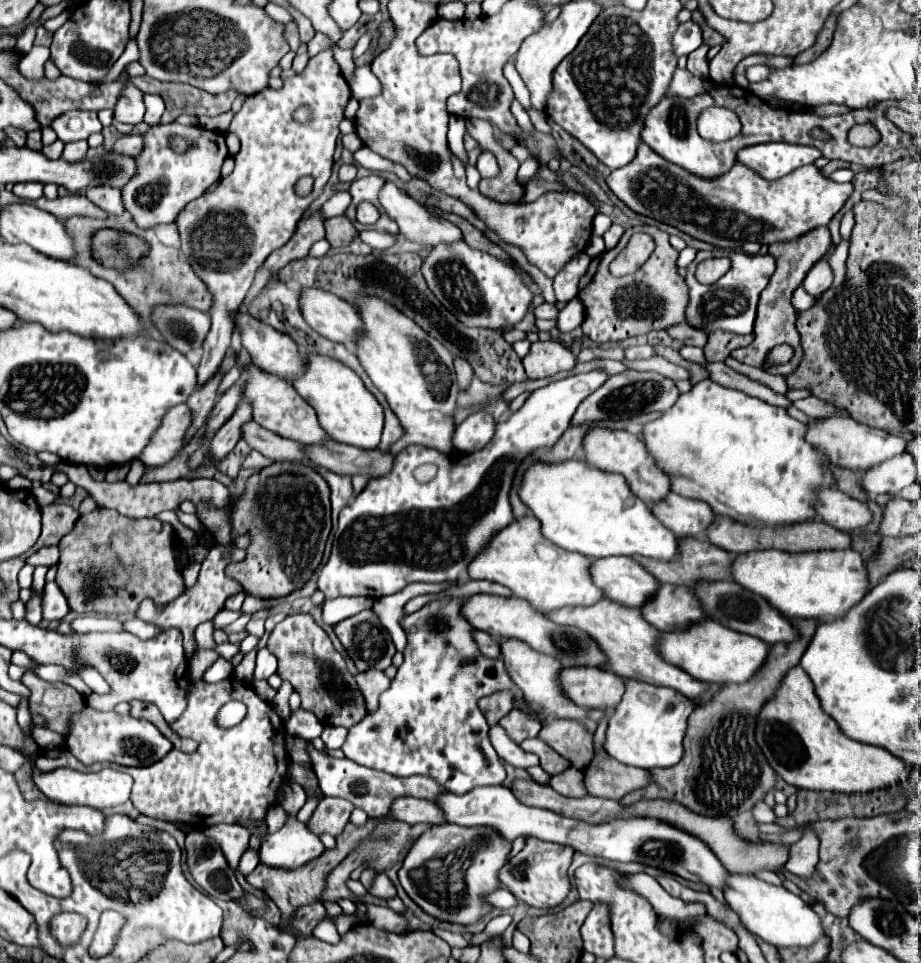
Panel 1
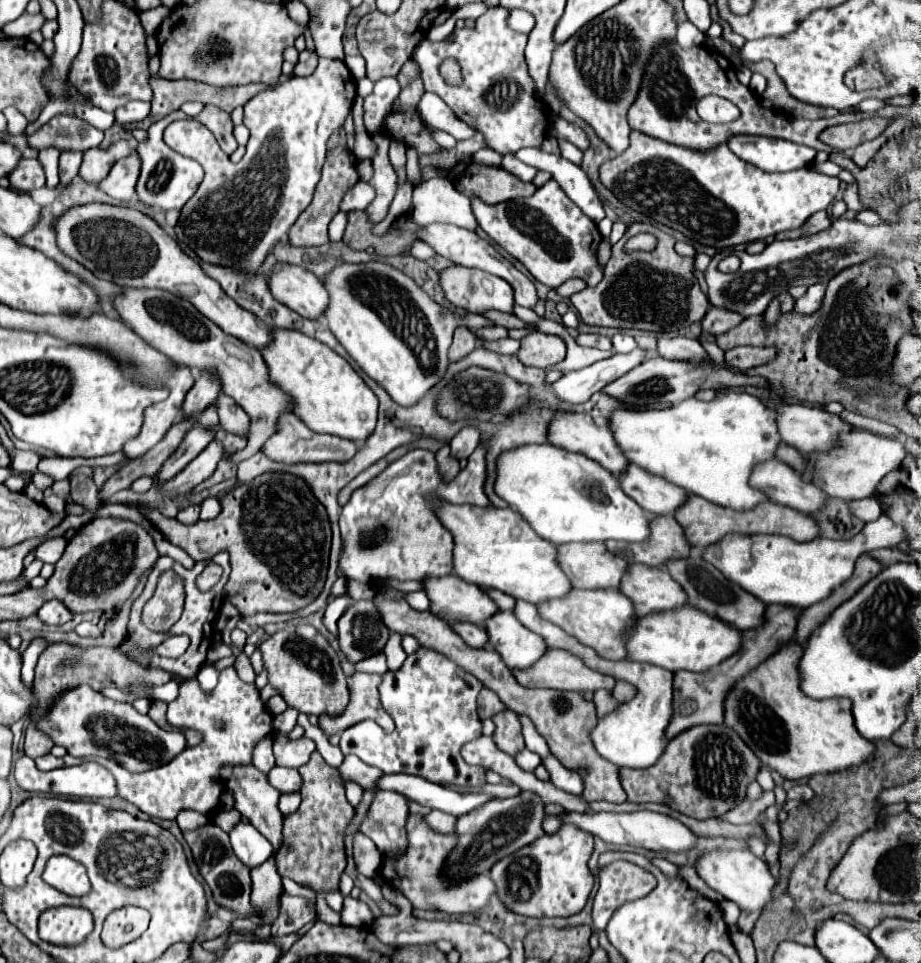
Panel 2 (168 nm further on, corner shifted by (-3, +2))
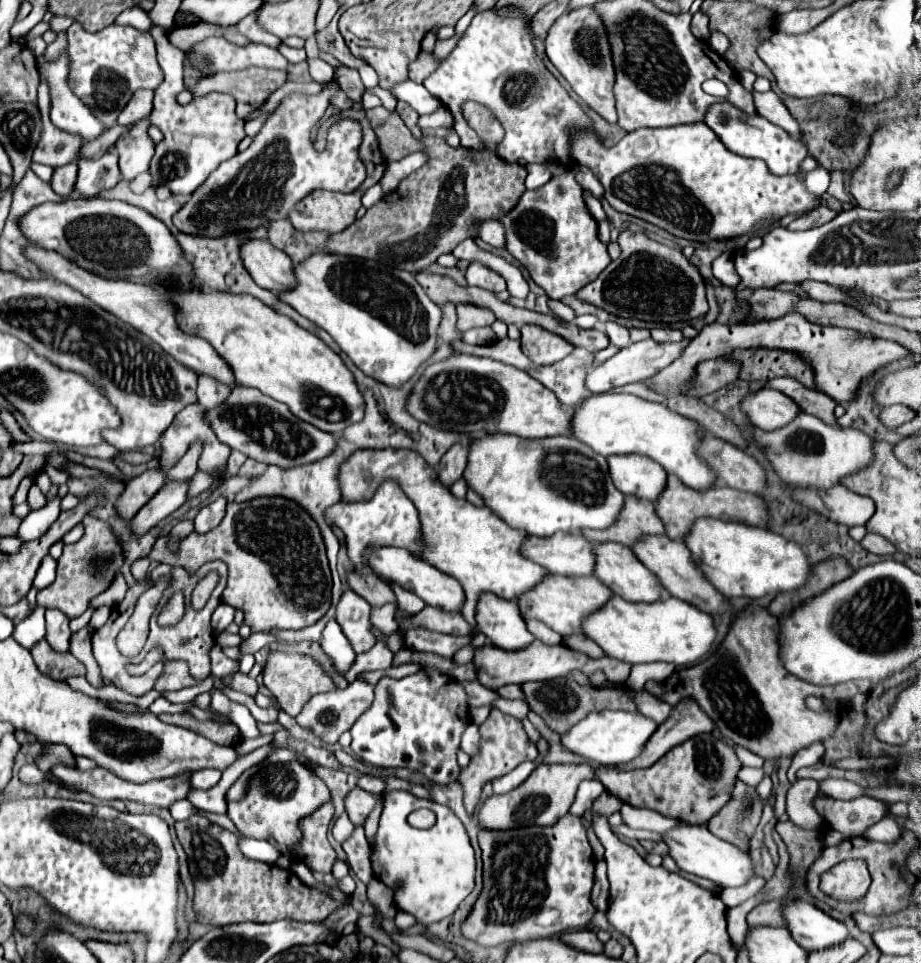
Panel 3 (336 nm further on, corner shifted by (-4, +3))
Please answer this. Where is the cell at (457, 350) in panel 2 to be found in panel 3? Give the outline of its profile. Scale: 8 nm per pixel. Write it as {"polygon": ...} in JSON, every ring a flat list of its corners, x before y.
{"polygon":[[444,304,442,312,444,312,444,322,440,324,440,340,444,340,446,344,454,344,462,340,462,332,456,328,456,320,458,320,456,306]]}

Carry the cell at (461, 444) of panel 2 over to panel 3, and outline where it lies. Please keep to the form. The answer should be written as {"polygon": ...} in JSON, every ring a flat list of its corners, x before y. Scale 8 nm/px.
{"polygon":[[456,442,440,460,440,480,444,486,450,486,454,480,458,480,464,470,466,470,466,464,468,464,468,444,462,444,462,442]]}

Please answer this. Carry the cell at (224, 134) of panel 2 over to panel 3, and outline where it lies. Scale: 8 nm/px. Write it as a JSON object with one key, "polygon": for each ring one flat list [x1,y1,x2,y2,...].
{"polygon":[[154,26,150,34,156,40,158,64,164,72,164,82,154,90,154,110,150,114,152,126,160,128,164,140,156,144,156,154,150,162,152,186,166,186,172,194,192,194,210,172,224,160,236,154,236,148,244,134,244,120,240,120,234,112,234,100,224,94,208,94,202,98,194,98,188,106,180,106,176,96,182,92,184,76,182,62,184,52,168,42,166,30]]}

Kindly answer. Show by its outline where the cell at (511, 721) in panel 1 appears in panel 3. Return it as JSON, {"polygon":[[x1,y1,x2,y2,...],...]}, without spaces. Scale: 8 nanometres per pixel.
{"polygon":[[492,708,488,720,480,726,480,734,482,734,480,756,474,756,470,760,470,766,460,772,460,782,464,784,464,802,466,802,466,796,470,798,468,806,476,806,478,804,480,790,482,790,482,786,486,782,492,782,492,780,508,774,510,770,514,770,520,762,534,760,538,756,538,748,526,736,522,722,512,718,512,716,508,716,508,714,504,714,504,712,500,712,498,708]]}

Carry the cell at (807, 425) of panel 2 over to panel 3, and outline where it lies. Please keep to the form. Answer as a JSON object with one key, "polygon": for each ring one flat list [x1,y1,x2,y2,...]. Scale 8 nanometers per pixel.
{"polygon":[[766,388,746,396,742,408,748,412,752,424,766,432,788,426,800,414,800,408,792,402,792,398]]}

